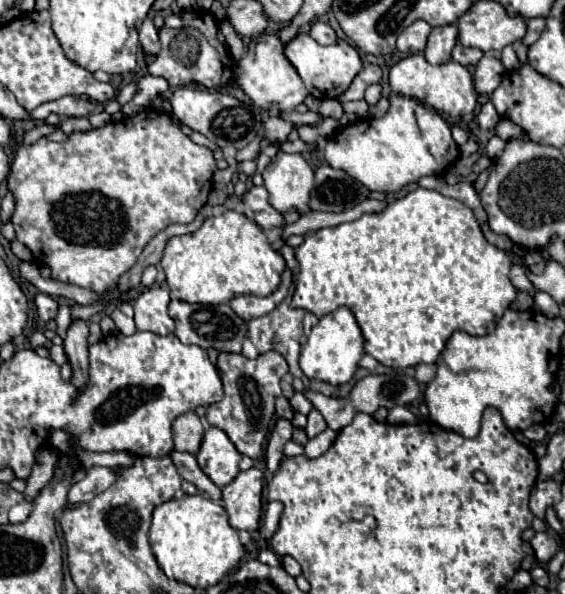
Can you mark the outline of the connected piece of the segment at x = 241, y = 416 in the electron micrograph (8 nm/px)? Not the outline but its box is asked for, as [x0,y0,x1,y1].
[205,350,289,458]

